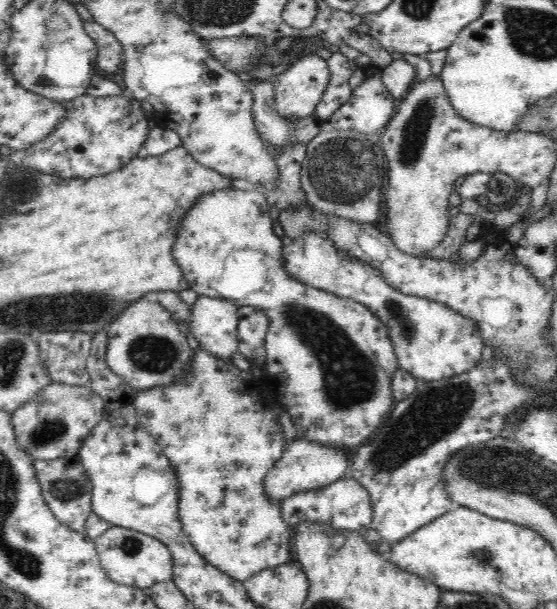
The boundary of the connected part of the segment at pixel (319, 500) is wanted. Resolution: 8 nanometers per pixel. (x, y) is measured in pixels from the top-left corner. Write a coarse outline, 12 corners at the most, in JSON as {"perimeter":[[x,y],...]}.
{"perimeter":[[349,475],[284,499],[281,516],[337,532],[372,527],[370,494]]}

